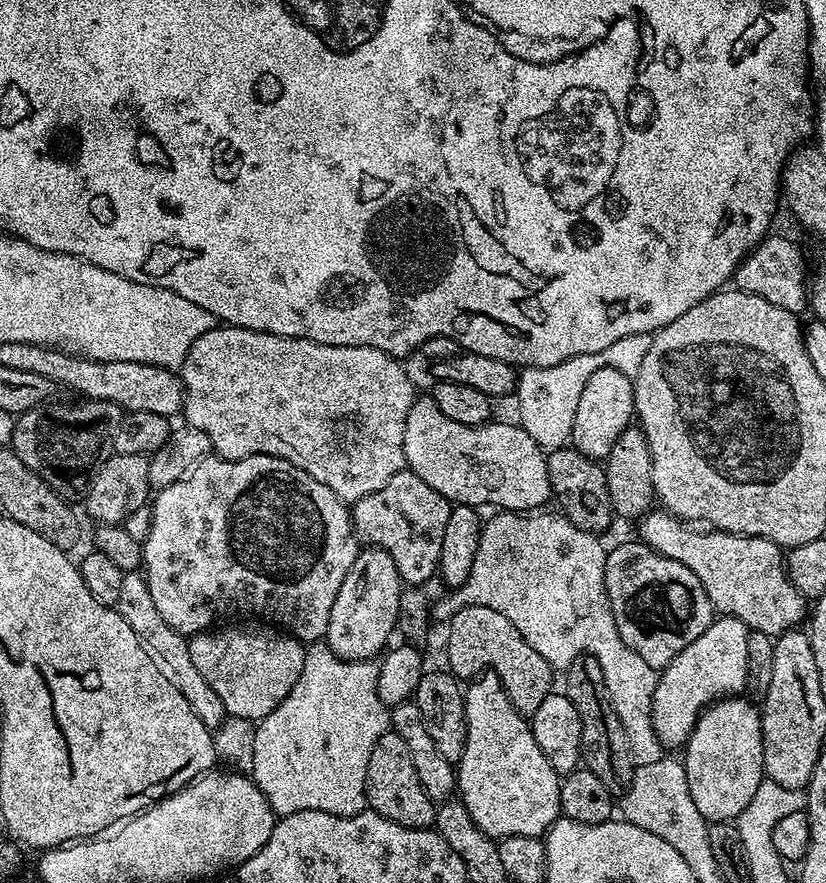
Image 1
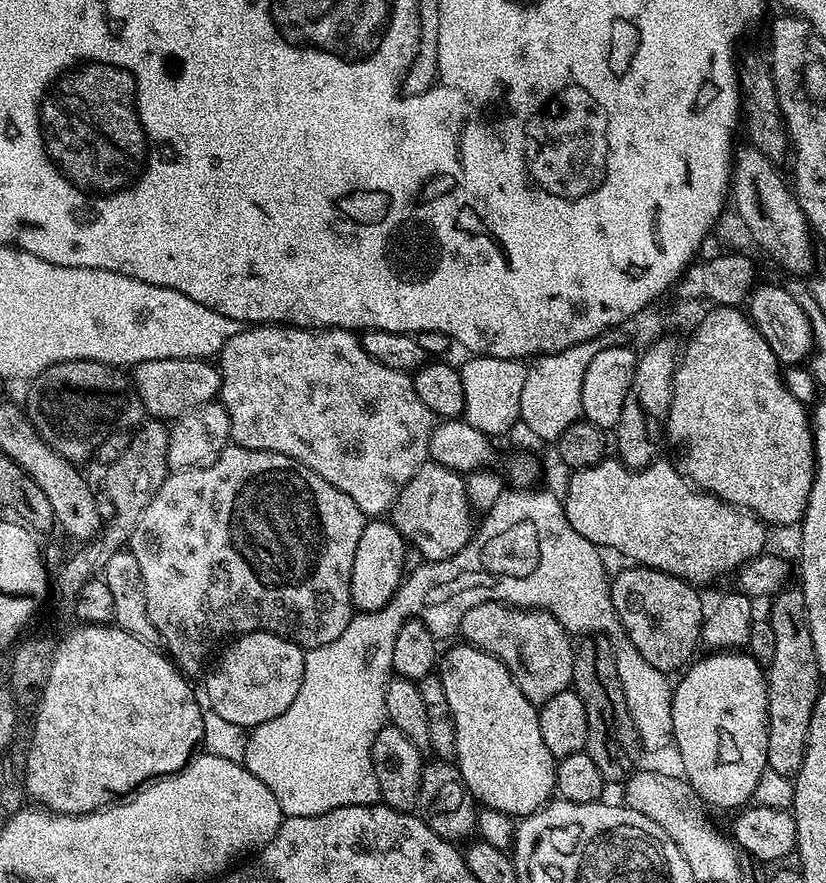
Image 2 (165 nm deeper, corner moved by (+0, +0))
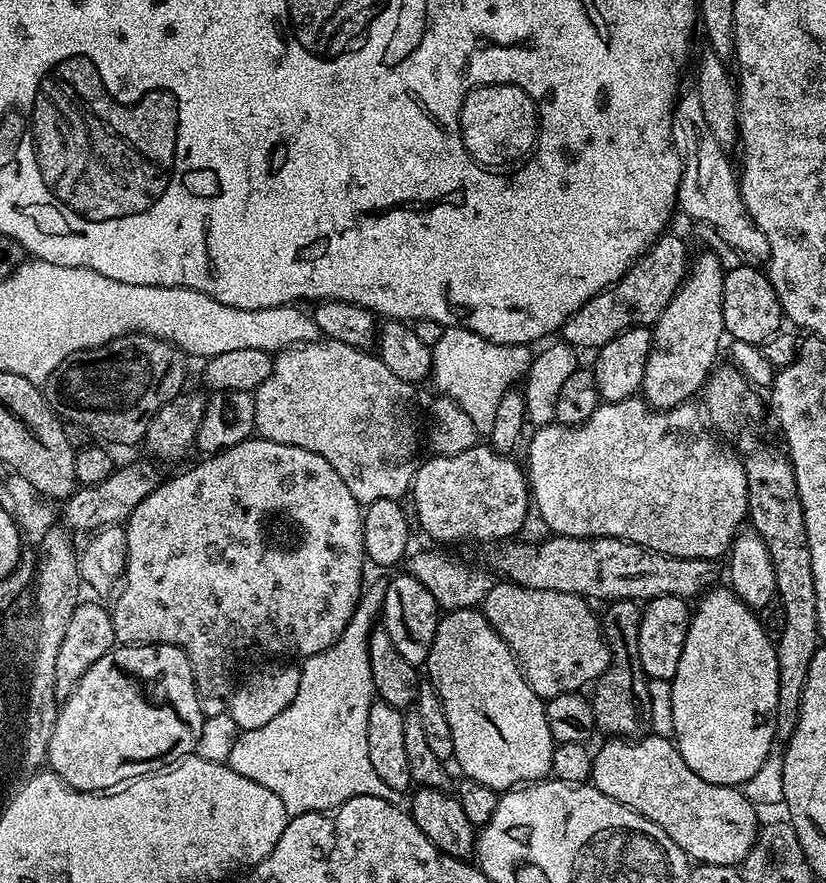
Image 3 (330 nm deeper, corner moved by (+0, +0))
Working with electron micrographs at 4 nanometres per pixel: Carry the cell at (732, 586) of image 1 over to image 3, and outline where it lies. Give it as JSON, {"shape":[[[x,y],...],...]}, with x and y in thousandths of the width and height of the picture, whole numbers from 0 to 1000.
{"shape":[[[766,451],[763,453],[754,453],[753,455],[729,455],[719,464],[719,469],[714,472],[708,480],[702,480],[699,485],[688,485],[683,480],[666,479],[648,486],[649,489],[644,494],[644,499],[639,503],[639,525],[637,524],[637,540],[640,545],[642,552],[642,566],[646,572],[648,583],[653,584],[654,590],[659,592],[660,599],[665,604],[676,607],[737,607],[738,609],[748,609],[758,614],[768,614],[772,618],[785,621],[789,625],[800,625],[808,630],[816,632],[845,632],[846,634],[872,634],[885,622],[887,612],[891,610],[893,604],[902,597],[903,586],[906,582],[906,547],[903,546],[903,532],[901,531],[900,520],[893,515],[885,516],[869,499],[864,493],[863,486],[855,479],[854,472],[850,470],[846,461],[841,462],[841,456],[829,455],[816,460],[815,462],[805,462],[803,464],[791,464],[785,461],[785,458],[777,451]]]}

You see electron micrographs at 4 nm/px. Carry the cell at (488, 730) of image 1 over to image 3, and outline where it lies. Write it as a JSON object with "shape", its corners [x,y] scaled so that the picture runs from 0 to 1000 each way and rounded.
{"shape":[[[580,687],[550,689],[534,696],[516,760],[517,769],[533,787],[540,804],[540,818],[545,818],[550,831],[551,864],[557,864],[565,882],[602,895],[619,895],[640,886],[653,886],[667,875],[671,839],[661,818],[660,794],[642,781],[617,732],[613,732],[598,709],[593,709]]]}

